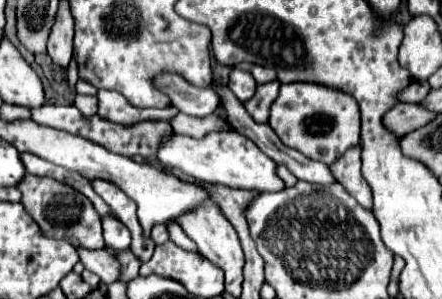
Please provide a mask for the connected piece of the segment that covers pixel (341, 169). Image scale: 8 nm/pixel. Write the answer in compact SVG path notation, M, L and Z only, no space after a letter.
M361 145L345 151L345 155L341 155L341 159L337 159L337 163L331 163L329 169L333 171L333 177L349 191L349 195L353 195L361 203L361 207L365 207L369 211L373 209L369 185L365 183L365 179L361 175Z

